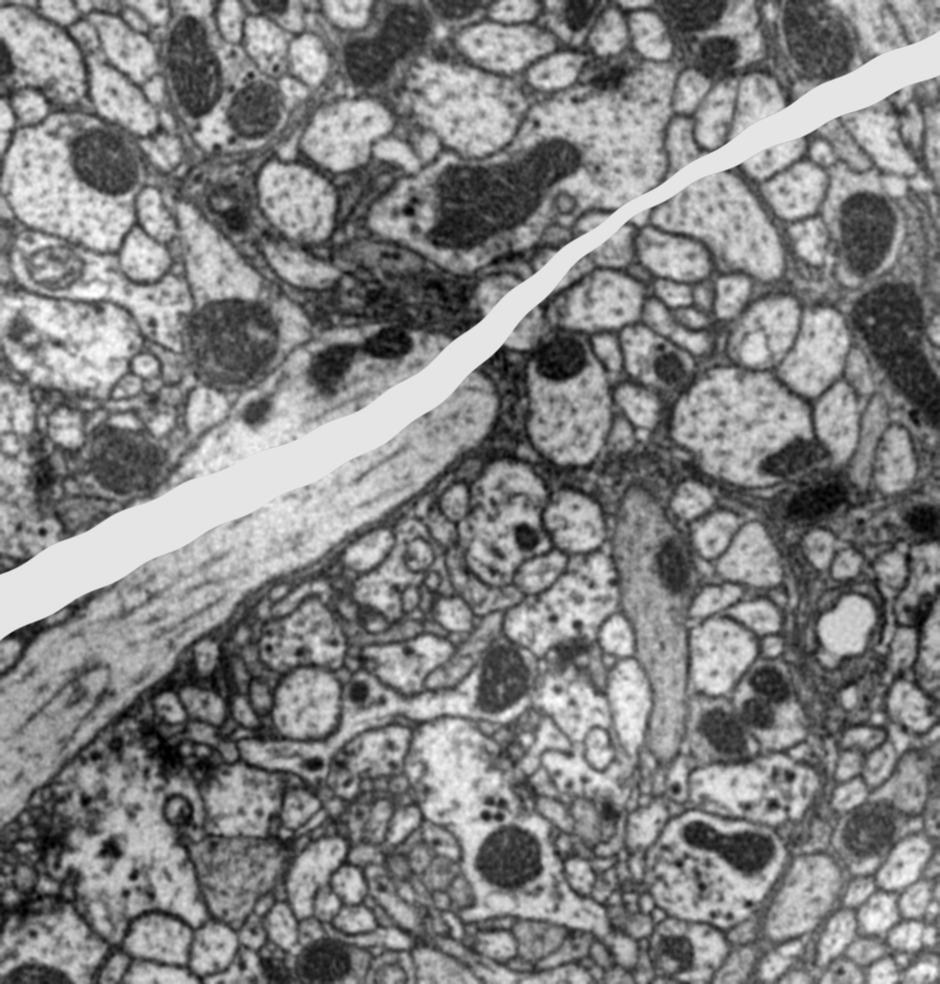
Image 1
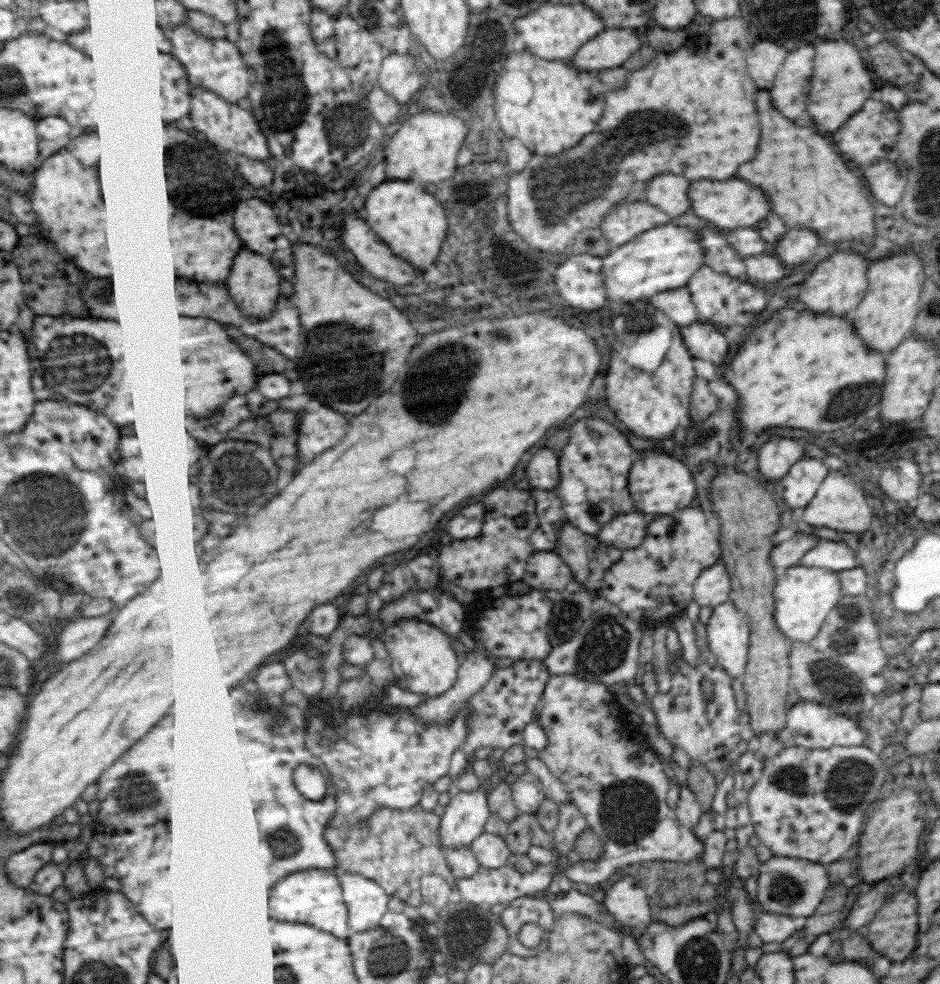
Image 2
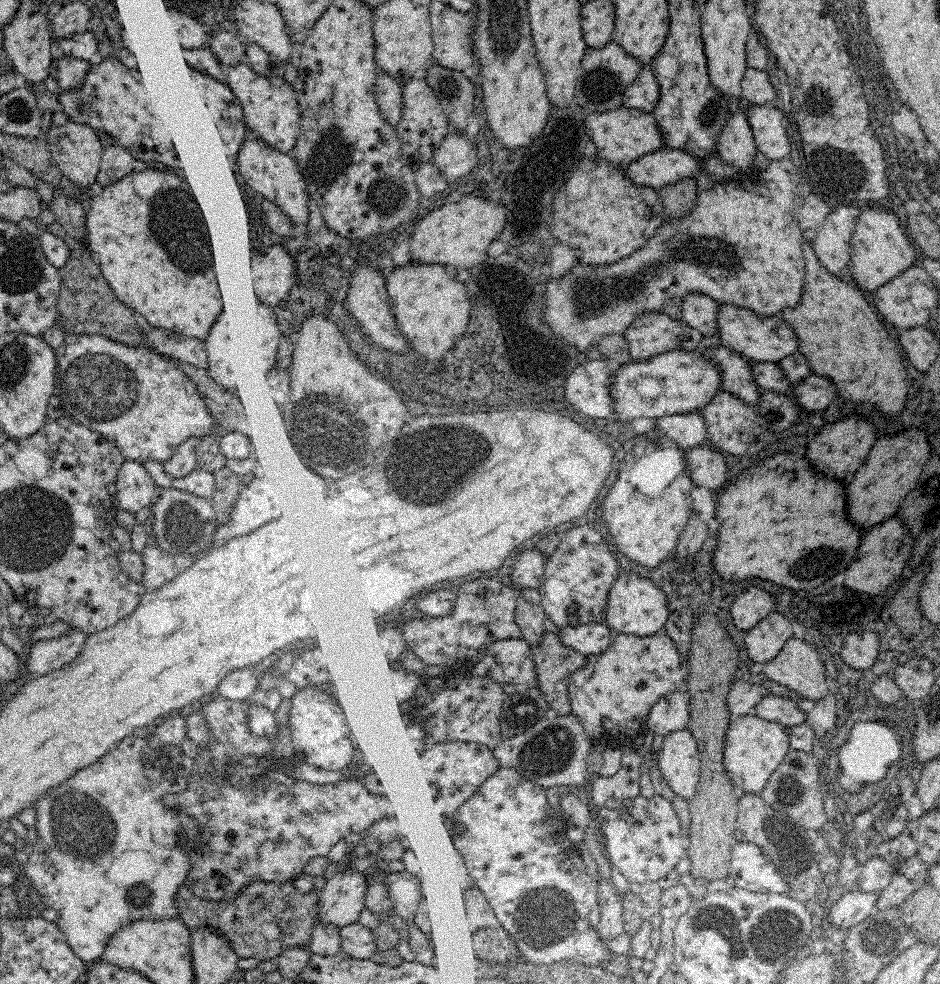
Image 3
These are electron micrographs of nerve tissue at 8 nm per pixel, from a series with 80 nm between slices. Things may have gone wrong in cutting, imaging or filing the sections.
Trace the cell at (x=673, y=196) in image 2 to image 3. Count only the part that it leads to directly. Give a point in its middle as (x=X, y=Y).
(x=700, y=311)

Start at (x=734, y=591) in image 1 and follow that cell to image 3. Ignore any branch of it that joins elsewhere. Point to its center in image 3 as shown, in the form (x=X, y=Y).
(x=742, y=699)

